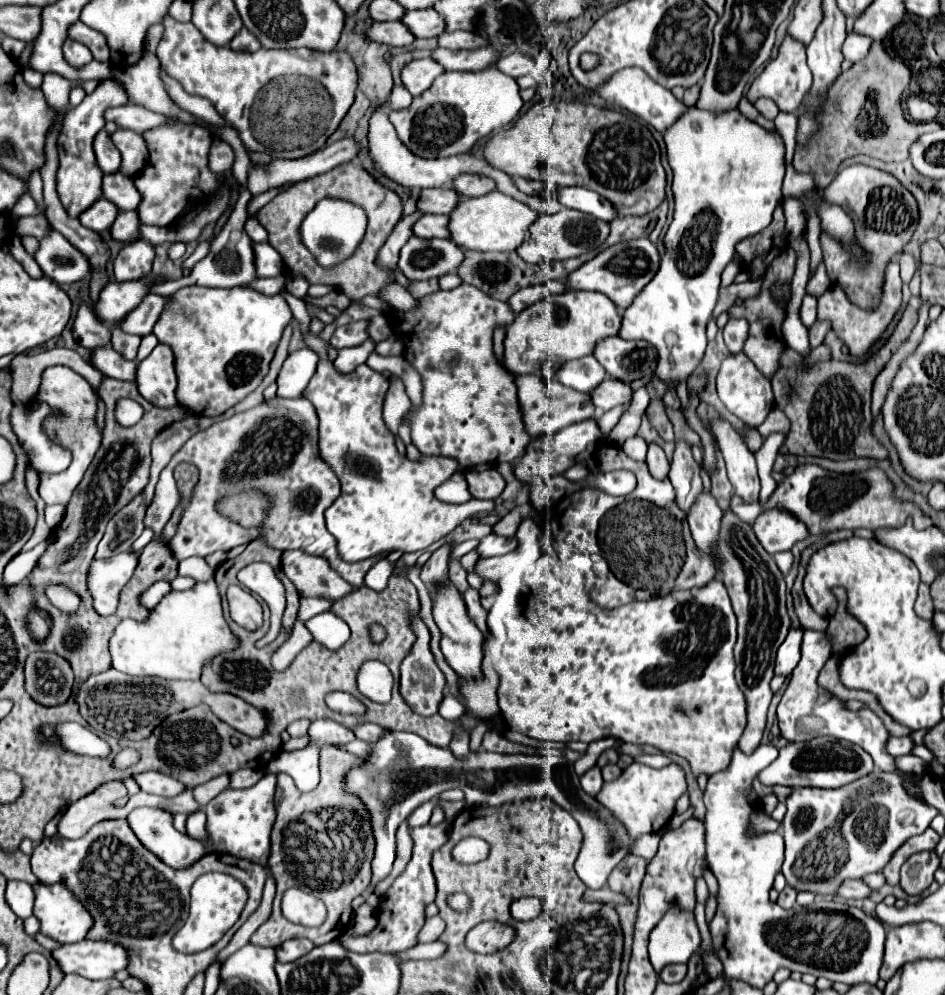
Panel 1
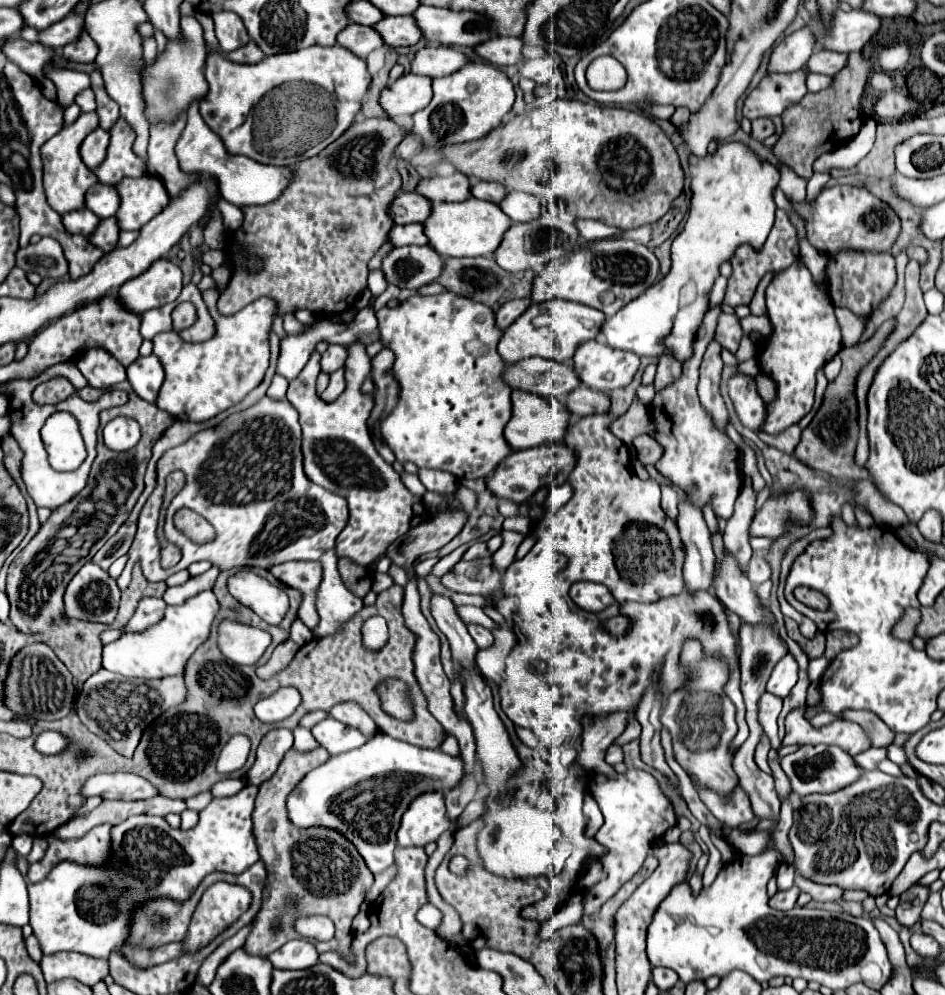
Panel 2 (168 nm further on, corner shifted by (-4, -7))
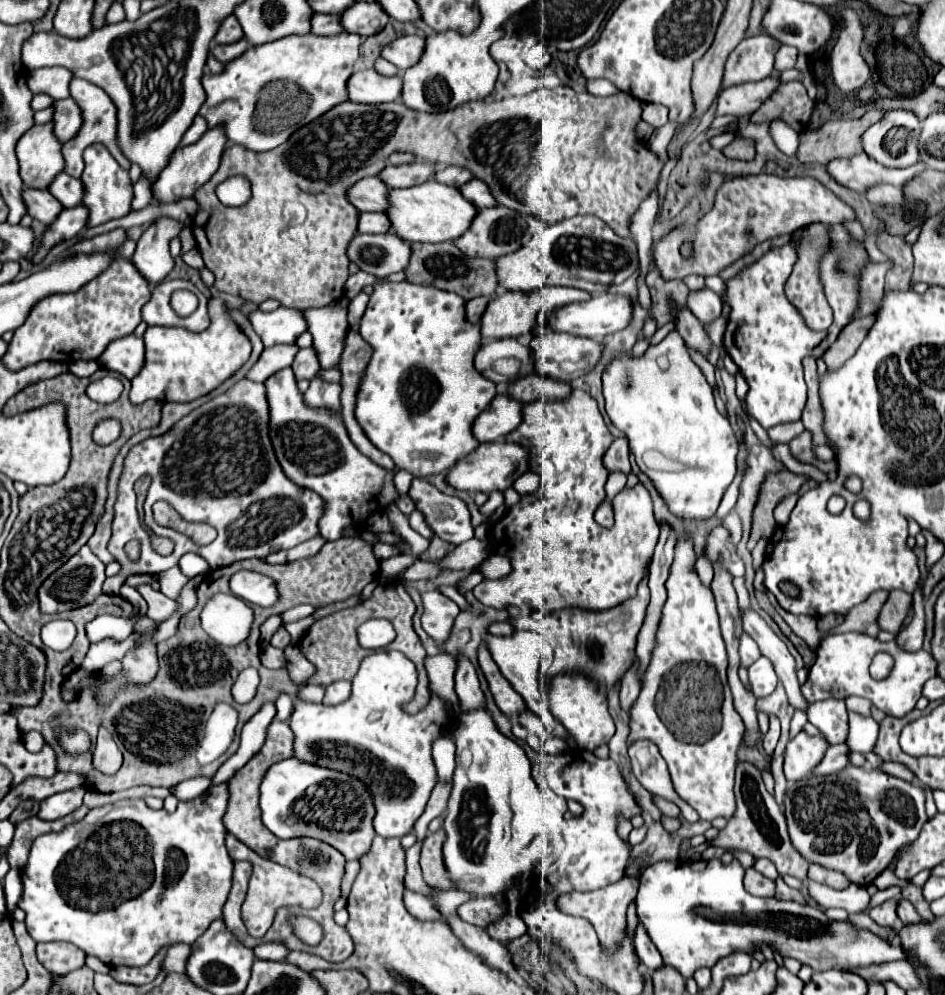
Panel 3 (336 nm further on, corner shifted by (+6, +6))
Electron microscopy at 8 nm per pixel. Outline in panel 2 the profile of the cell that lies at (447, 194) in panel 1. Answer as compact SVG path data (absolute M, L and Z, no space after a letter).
M398 193L394 201L388 207L388 215L396 225L408 225L408 223L424 223L428 217L430 205L424 201L424 197L416 193Z

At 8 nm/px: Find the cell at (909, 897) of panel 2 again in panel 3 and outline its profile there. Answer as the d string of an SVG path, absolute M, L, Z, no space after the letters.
M890 898L886 900L884 904L880 906L874 906L868 914L880 924L880 926L898 926L898 914L896 914L896 908L898 908L898 898Z

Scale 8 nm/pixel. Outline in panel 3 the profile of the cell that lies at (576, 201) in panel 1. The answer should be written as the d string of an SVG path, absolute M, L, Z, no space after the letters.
M478 178L470 180L468 184L464 184L464 186L460 188L460 192L462 192L472 204L476 204L478 208L490 208L490 206L496 206L496 204L498 204L498 200L494 198L494 194L488 190L486 182L482 182L482 180L478 180Z

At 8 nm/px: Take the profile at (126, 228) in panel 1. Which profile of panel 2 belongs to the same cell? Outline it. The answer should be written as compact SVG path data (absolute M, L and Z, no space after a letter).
M102 219L96 229L92 231L92 235L88 237L88 241L94 245L94 247L100 247L104 253L112 251L116 247L116 239L118 239L118 233L120 229L116 227L116 219Z

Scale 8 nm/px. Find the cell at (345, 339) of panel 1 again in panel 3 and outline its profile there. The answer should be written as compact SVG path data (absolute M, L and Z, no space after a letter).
M310 346L310 348L304 348L304 350L298 350L296 358L294 358L294 374L296 374L296 380L302 380L302 378L312 378L318 374L320 370L320 362L318 362L318 354L316 350Z

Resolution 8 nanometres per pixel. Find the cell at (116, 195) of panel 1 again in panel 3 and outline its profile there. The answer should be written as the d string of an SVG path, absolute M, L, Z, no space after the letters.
M66 172L58 174L56 180L50 184L50 194L54 194L66 208L74 208L82 204L84 186L80 178L70 178Z

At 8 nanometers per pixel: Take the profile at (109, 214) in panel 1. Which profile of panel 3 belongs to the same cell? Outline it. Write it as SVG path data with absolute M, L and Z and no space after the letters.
M26 188L22 194L28 214L34 220L40 220L44 224L54 222L54 218L58 218L58 212L64 210L64 206L58 206L58 200L48 192L48 190L30 190Z

